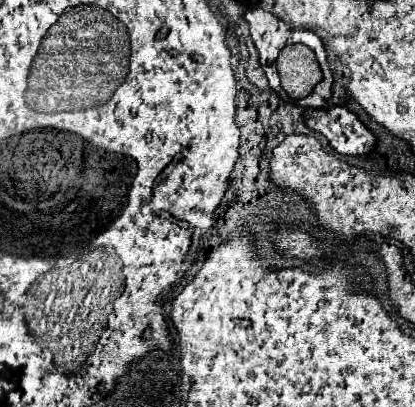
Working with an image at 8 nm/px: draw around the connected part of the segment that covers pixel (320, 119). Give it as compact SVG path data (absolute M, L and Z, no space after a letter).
M345 107L305 109L305 125L327 137L331 147L347 155L369 153L375 145L375 135Z

